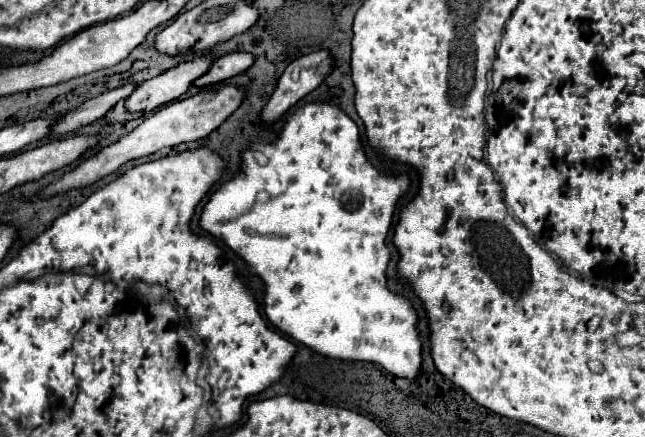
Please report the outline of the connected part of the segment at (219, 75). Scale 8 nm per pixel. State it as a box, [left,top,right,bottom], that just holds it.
[194,52,256,88]

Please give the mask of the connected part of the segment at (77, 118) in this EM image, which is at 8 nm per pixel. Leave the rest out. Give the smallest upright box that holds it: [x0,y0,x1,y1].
[50,84,138,136]

